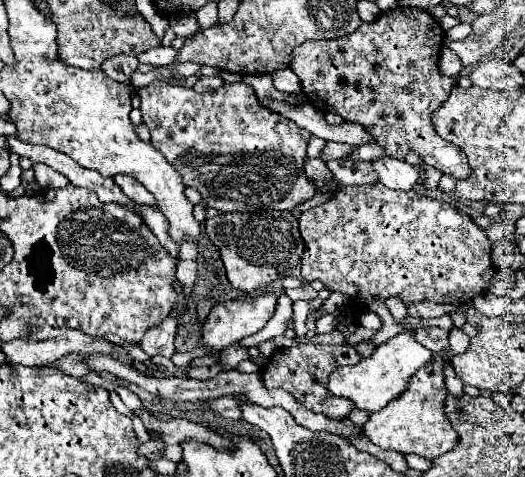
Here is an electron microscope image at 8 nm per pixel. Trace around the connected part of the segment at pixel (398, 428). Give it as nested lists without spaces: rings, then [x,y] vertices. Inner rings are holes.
[[[454,327],[450,331],[448,351],[444,355],[434,355],[430,363],[426,363],[420,371],[416,371],[408,389],[400,397],[396,397],[396,401],[390,401],[384,409],[368,417],[368,421],[362,427],[366,437],[382,449],[394,449],[404,455],[416,453],[424,459],[436,459],[446,451],[452,451],[458,443],[458,433],[452,429],[444,413],[444,401],[448,395],[448,389],[444,385],[444,363],[446,363],[446,357],[467,351],[468,341],[470,337],[462,333],[458,327]]]

